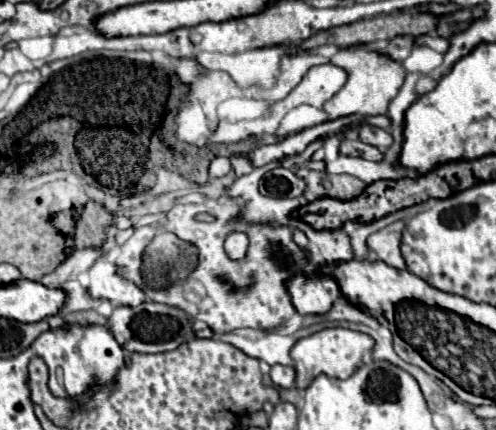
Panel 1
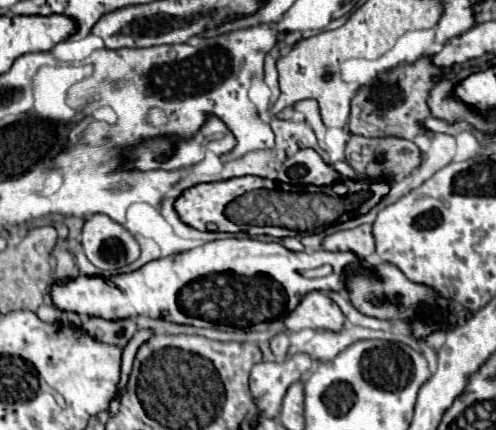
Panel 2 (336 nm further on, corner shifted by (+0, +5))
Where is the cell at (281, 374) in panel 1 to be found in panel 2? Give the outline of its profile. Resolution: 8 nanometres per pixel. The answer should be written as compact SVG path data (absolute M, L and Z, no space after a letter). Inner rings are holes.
M286 331L278 333L272 341L270 341L270 347L272 347L272 353L276 357L286 357L288 353L288 347L290 347L290 335Z

